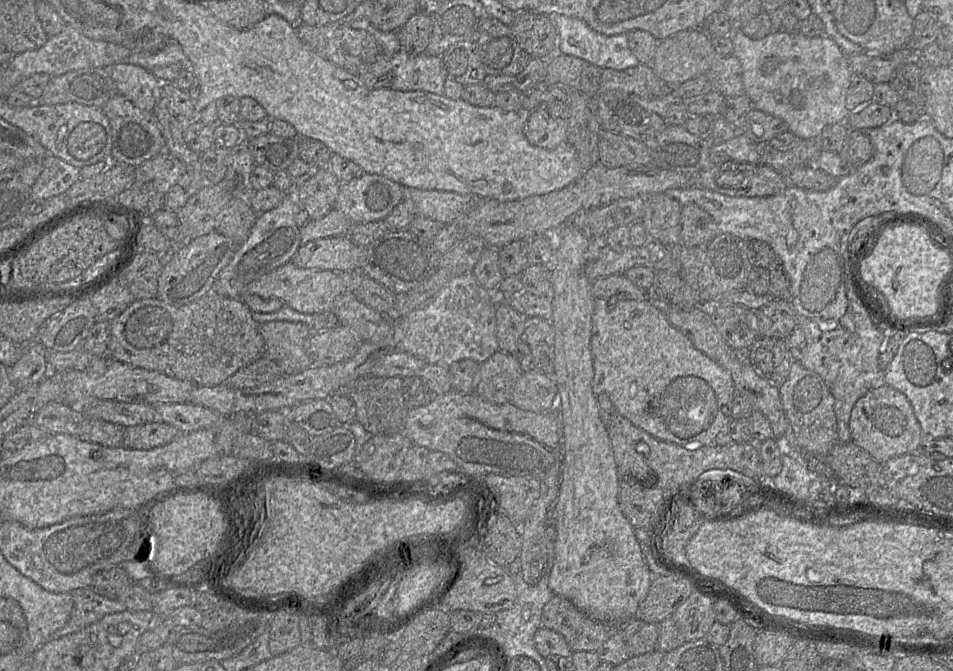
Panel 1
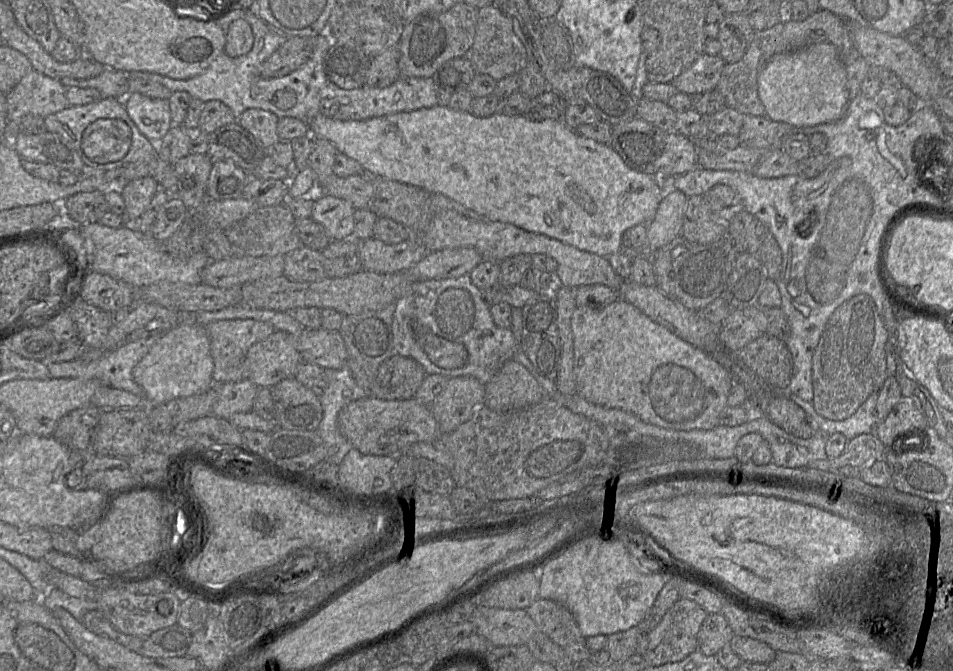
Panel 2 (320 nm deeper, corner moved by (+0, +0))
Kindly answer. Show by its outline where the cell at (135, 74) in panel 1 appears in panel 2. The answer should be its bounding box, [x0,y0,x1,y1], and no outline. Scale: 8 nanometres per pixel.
[123,92,173,143]

